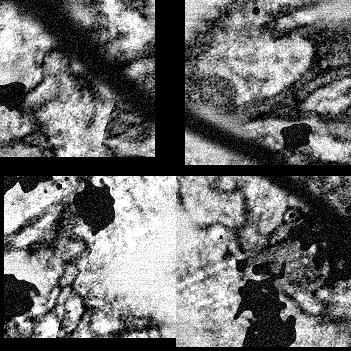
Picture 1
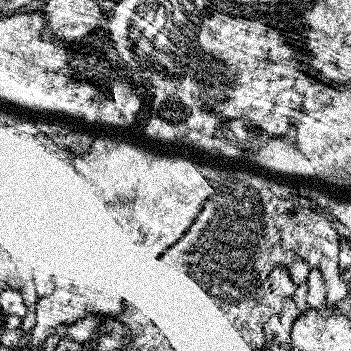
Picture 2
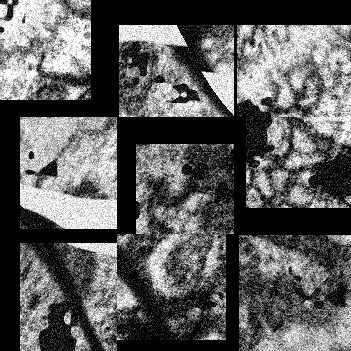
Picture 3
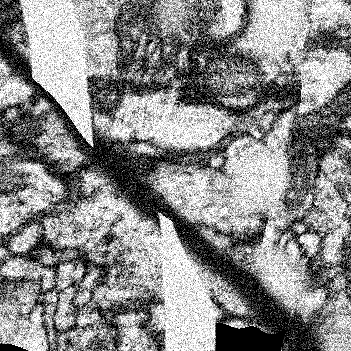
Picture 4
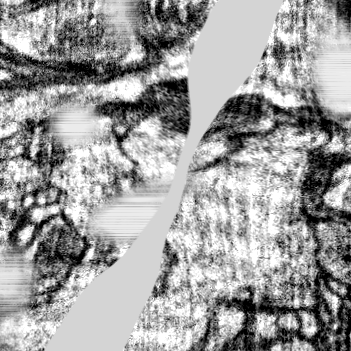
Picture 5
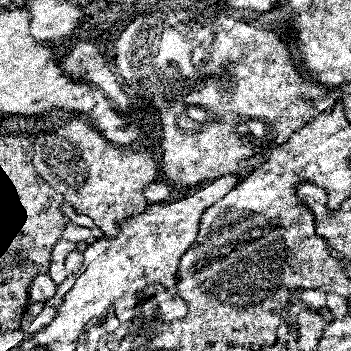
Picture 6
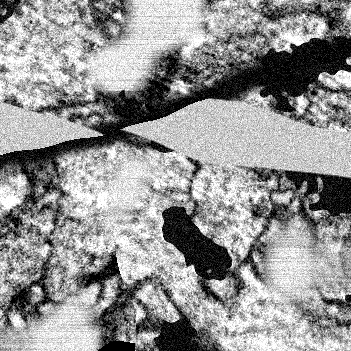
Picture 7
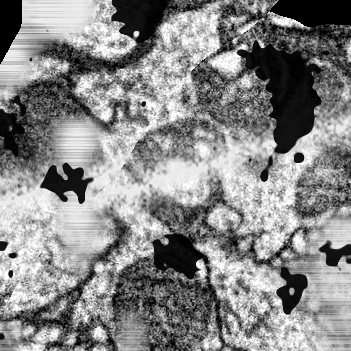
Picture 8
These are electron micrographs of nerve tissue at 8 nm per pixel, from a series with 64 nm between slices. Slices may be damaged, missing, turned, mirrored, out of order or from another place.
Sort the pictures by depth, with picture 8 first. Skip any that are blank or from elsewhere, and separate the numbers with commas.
8, 6, 2, 3, 4, 1, 5, 7

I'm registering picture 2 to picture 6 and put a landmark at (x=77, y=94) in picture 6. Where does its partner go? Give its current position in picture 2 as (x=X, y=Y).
(x=76, y=101)

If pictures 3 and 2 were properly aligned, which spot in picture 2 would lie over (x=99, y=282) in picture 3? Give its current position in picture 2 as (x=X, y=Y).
(x=259, y=240)

